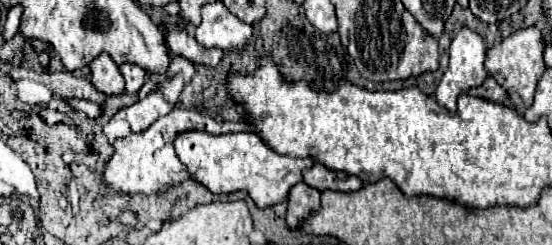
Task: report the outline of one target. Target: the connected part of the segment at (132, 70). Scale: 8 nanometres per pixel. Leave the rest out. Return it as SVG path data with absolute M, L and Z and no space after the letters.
M121 64L121 66L119 66L119 72L121 72L121 76L125 78L125 92L127 92L127 94L139 92L139 88L143 86L145 70L139 68L137 64Z

